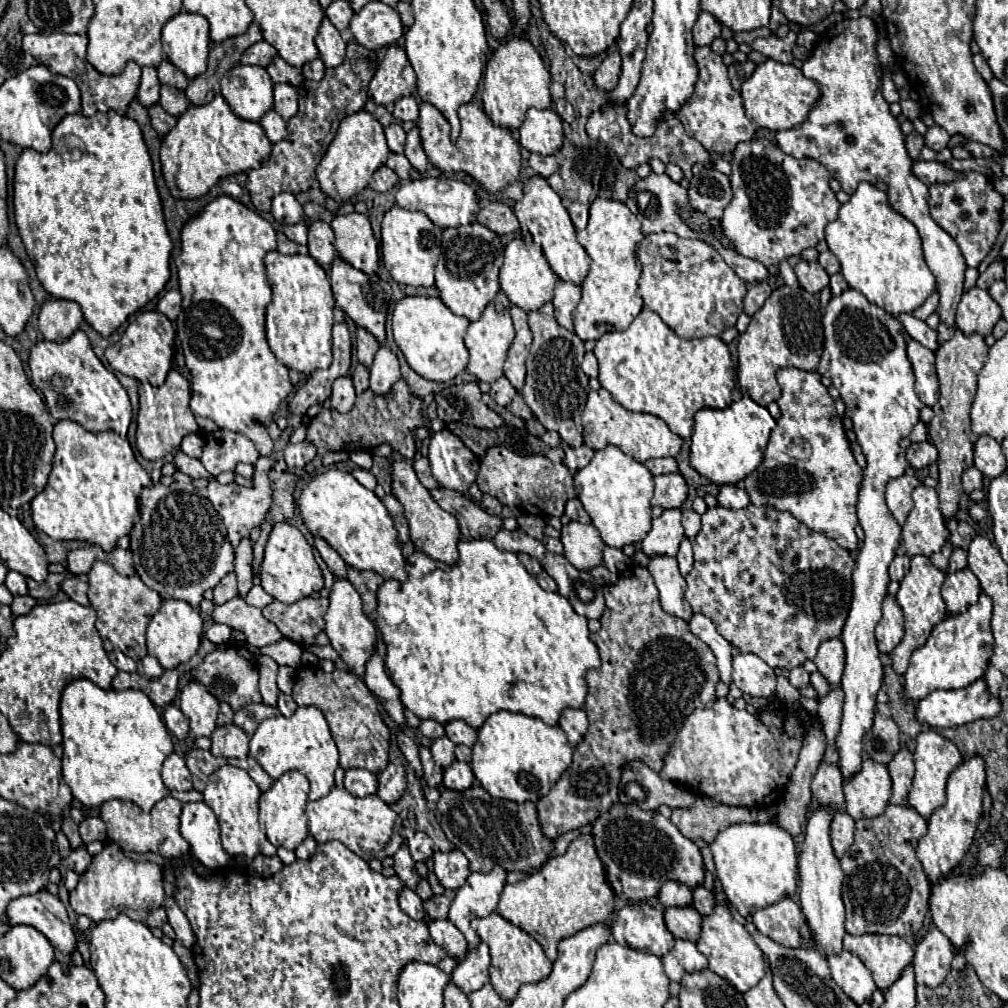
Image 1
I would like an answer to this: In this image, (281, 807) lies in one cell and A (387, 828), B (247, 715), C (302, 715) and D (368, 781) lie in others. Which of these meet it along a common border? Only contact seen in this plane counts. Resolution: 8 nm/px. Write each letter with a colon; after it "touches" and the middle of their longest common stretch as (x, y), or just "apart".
A: touches (307, 817)
B: apart
C: touches (302, 774)
D: apart

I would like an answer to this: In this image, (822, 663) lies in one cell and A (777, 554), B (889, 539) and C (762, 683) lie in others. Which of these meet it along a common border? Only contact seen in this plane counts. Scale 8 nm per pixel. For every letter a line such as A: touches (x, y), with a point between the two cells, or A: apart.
A: touches (822, 643)
B: touches (844, 661)
C: apart

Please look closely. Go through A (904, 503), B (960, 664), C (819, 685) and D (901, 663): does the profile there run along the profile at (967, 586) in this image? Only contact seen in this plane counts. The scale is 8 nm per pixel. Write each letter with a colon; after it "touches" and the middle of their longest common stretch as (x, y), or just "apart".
A: apart
B: touches (967, 608)
C: apart
D: touches (941, 596)

